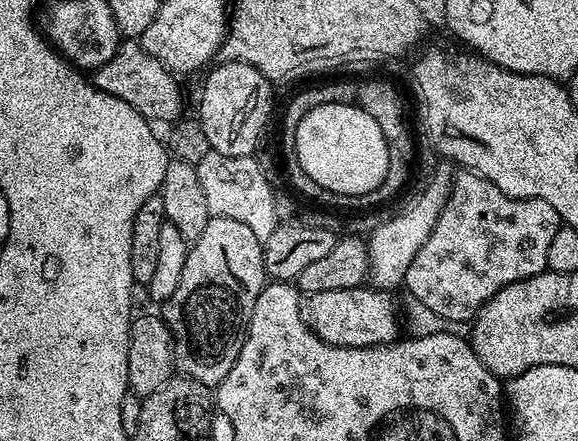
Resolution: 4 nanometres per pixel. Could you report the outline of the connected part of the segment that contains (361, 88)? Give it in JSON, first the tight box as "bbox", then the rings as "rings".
{"bbox":[283,80,415,204],"rings":[[[335,80],[332,84],[319,84],[316,88],[307,88],[304,92],[297,93],[283,112],[283,140],[287,143],[283,160],[287,163],[287,176],[292,184],[290,187],[300,197],[308,196],[311,200],[321,200],[327,204],[336,203],[337,200],[335,193],[319,188],[317,182],[313,182],[313,178],[309,178],[309,174],[305,174],[305,170],[299,165],[297,150],[291,145],[294,145],[295,131],[301,118],[305,118],[309,110],[322,104],[359,104],[360,102],[365,114],[373,114],[377,118],[377,126],[381,126],[381,134],[385,134],[385,142],[389,150],[389,170],[379,189],[373,193],[373,200],[383,204],[386,200],[393,199],[402,190],[403,183],[410,178],[411,167],[415,164],[415,140],[411,137],[411,128],[407,125],[407,112],[403,109],[403,100],[399,97],[398,90],[387,80]]]}

